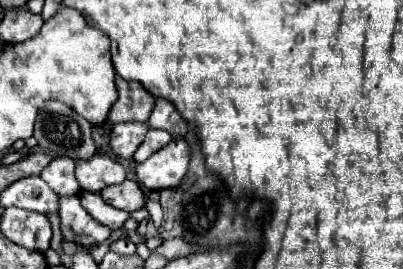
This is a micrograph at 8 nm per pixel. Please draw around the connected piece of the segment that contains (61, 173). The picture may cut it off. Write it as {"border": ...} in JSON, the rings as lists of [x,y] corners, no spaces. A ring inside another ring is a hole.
{"border":[[[54,158],[40,176],[58,196],[74,196],[80,192],[80,184],[74,178],[74,162],[68,158]]]}

